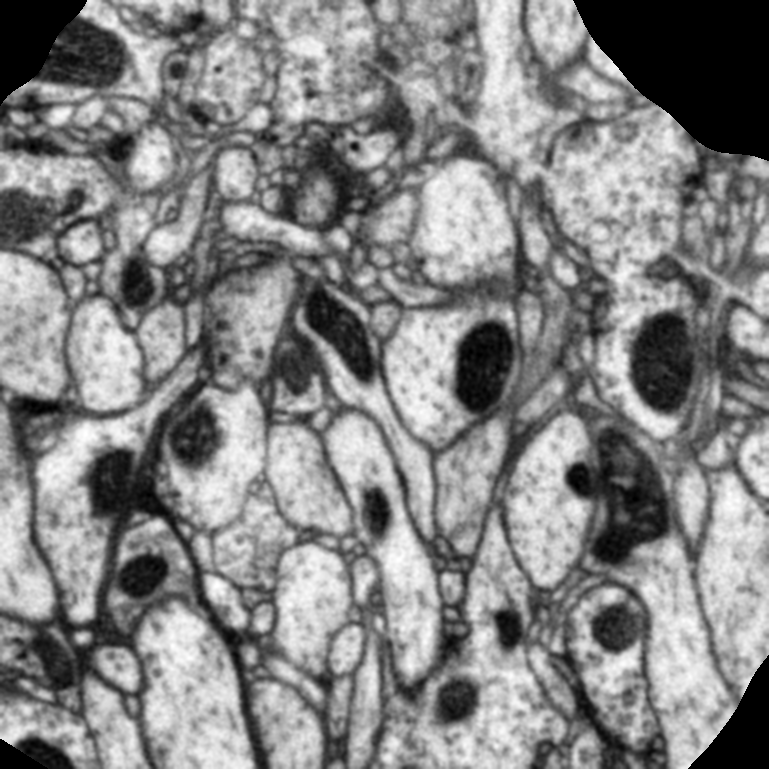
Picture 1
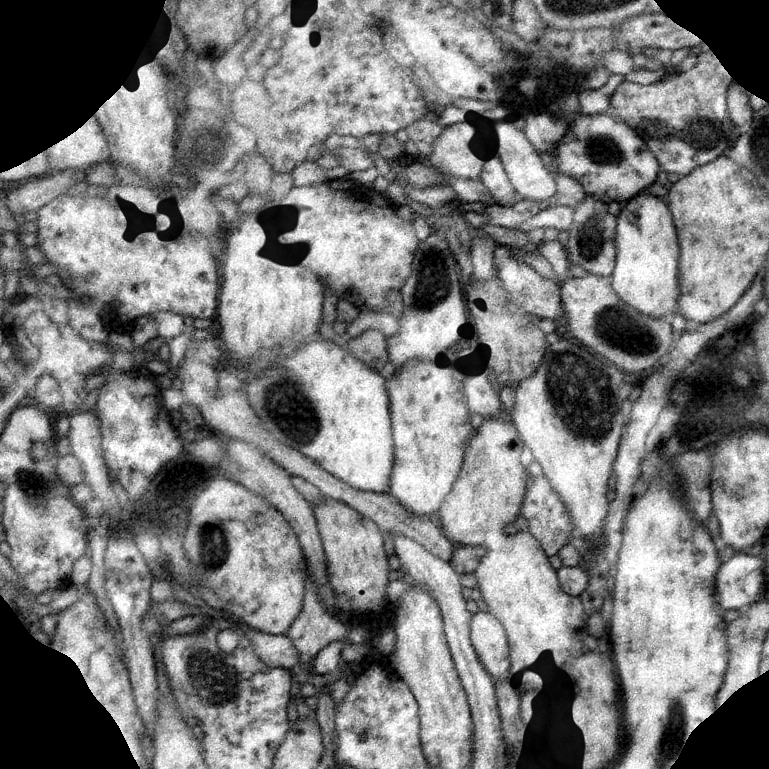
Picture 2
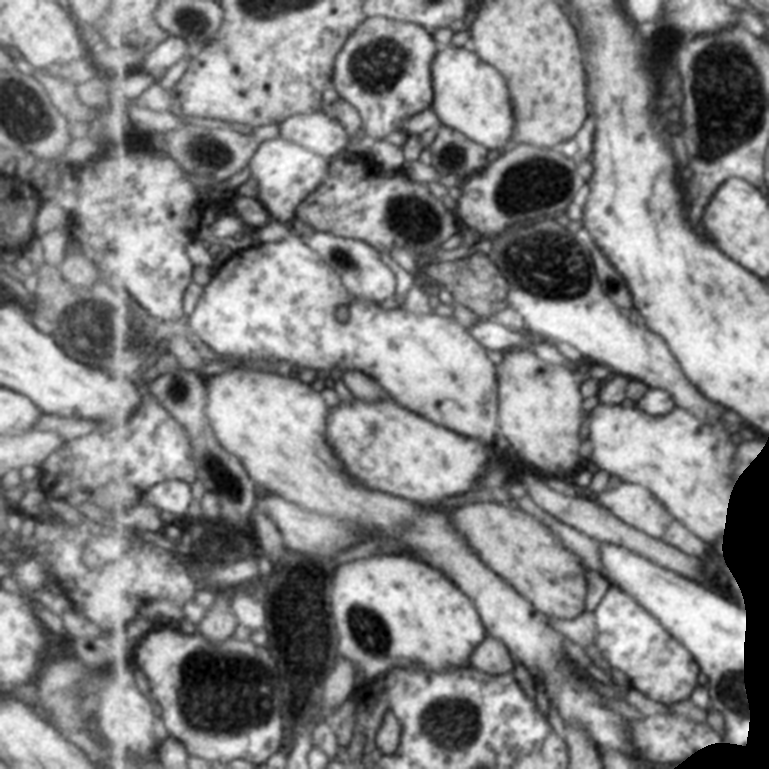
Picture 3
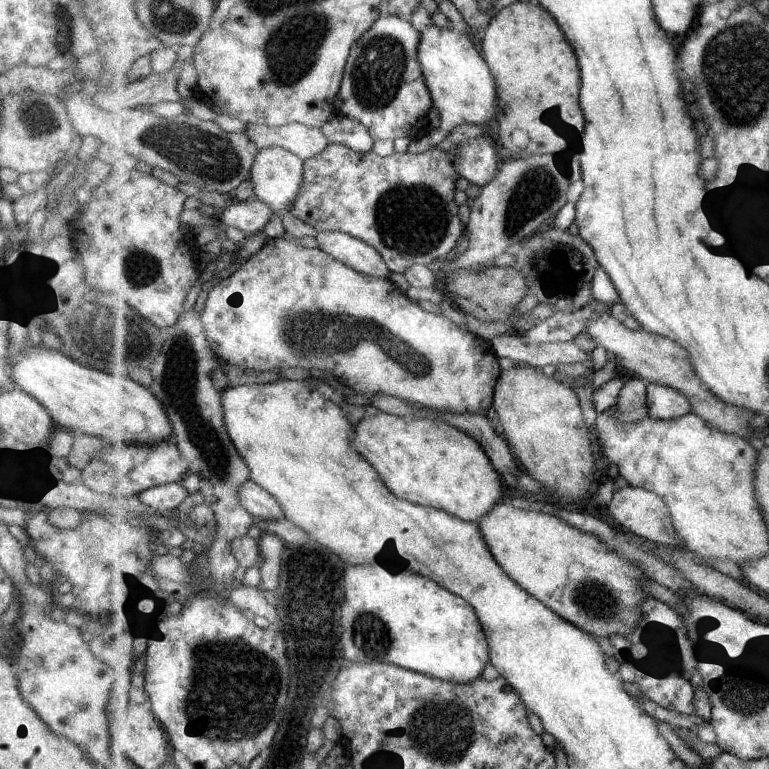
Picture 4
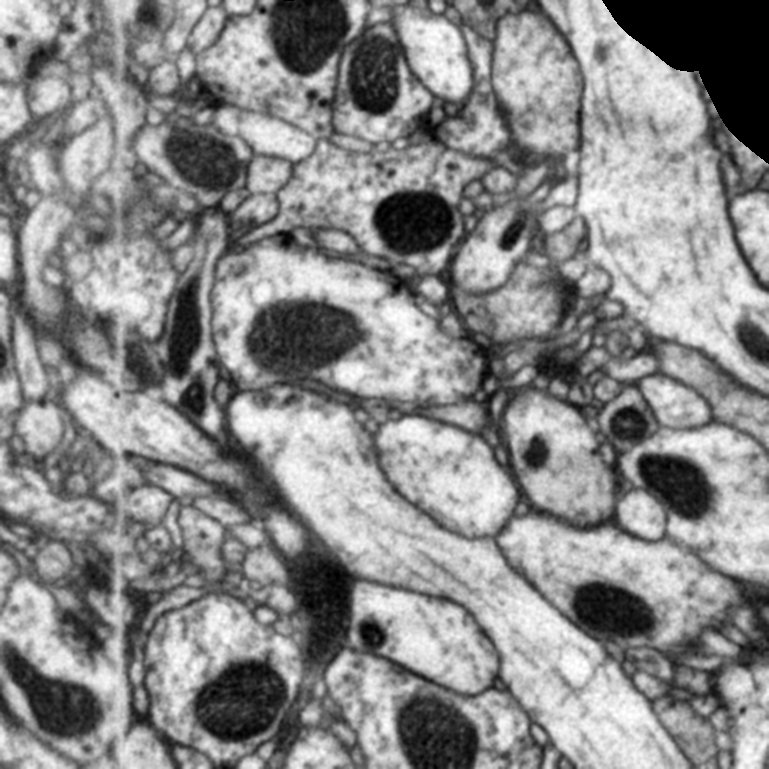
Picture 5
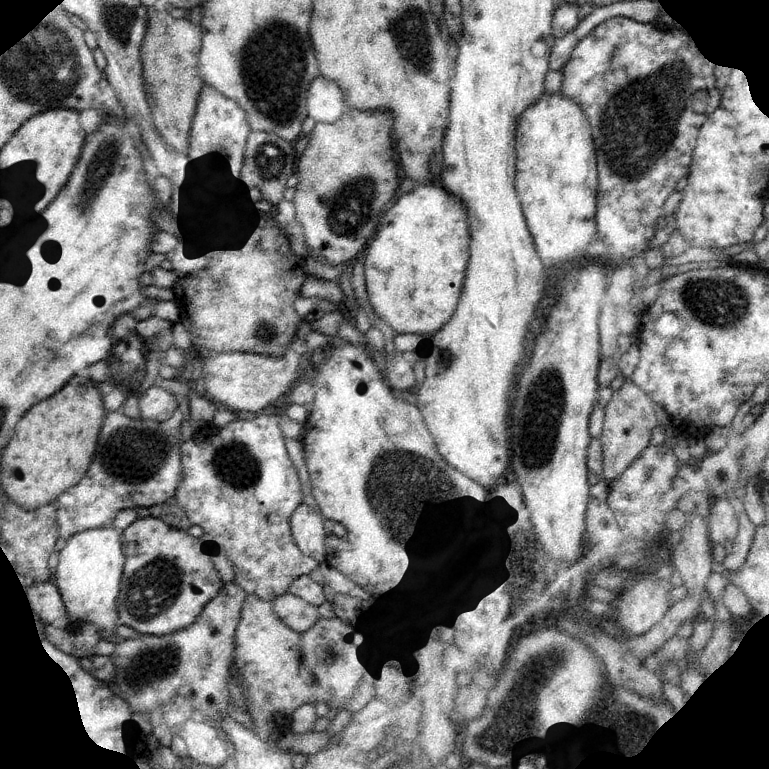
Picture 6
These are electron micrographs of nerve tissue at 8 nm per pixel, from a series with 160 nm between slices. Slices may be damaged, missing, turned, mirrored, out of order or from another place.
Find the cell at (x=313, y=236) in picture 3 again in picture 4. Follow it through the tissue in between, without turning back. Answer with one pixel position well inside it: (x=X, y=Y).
(x=354, y=252)

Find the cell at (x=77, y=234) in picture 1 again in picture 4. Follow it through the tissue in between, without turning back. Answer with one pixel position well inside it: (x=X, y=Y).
(x=384, y=87)

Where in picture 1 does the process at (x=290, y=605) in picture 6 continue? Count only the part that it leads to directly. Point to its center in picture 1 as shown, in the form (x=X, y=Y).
(x=235, y=170)

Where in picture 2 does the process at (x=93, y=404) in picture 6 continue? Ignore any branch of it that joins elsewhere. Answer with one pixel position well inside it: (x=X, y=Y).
(x=726, y=221)

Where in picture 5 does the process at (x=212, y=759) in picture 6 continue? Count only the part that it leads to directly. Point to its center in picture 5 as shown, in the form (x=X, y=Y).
(x=212, y=26)

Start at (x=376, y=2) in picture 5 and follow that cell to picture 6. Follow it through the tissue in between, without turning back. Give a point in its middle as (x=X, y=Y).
(x=43, y=598)

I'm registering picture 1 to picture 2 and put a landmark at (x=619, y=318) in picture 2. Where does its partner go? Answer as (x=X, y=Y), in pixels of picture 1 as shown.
(x=140, y=382)

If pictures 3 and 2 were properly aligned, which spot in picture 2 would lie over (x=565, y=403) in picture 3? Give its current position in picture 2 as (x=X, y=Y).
(x=505, y=520)

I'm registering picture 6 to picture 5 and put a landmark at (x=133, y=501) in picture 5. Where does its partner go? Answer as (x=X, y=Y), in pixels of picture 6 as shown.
(x=632, y=510)

